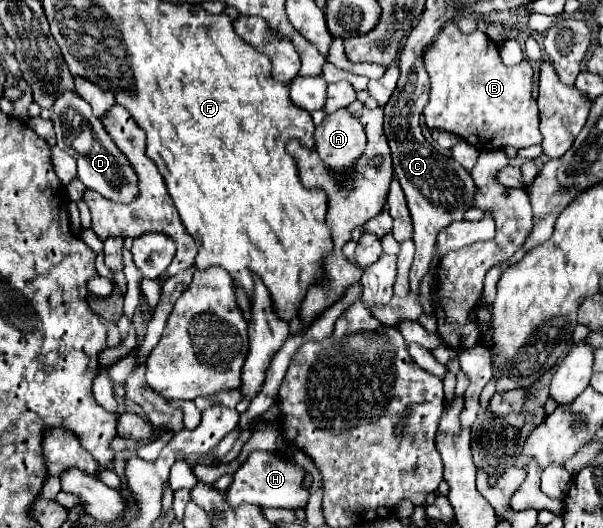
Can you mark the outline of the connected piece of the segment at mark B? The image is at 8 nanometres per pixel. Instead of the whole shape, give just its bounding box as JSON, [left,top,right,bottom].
[424,23,542,151]

